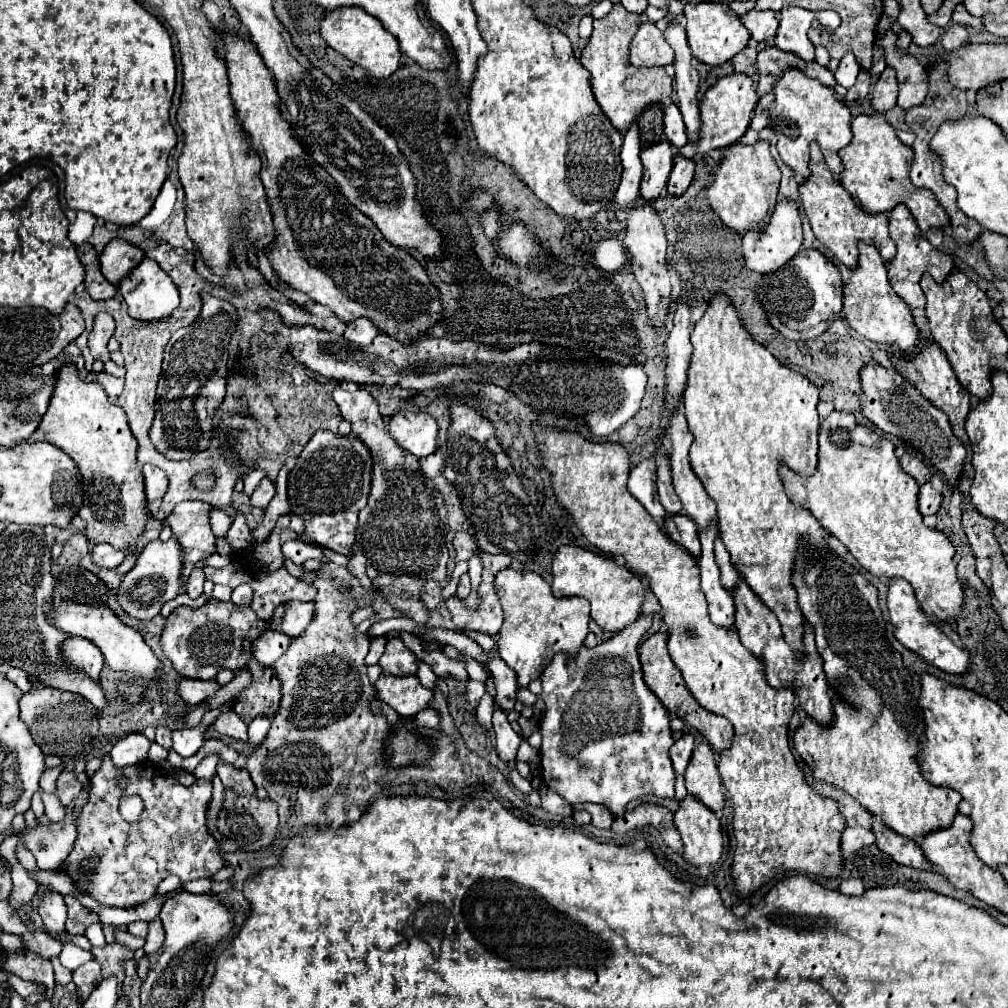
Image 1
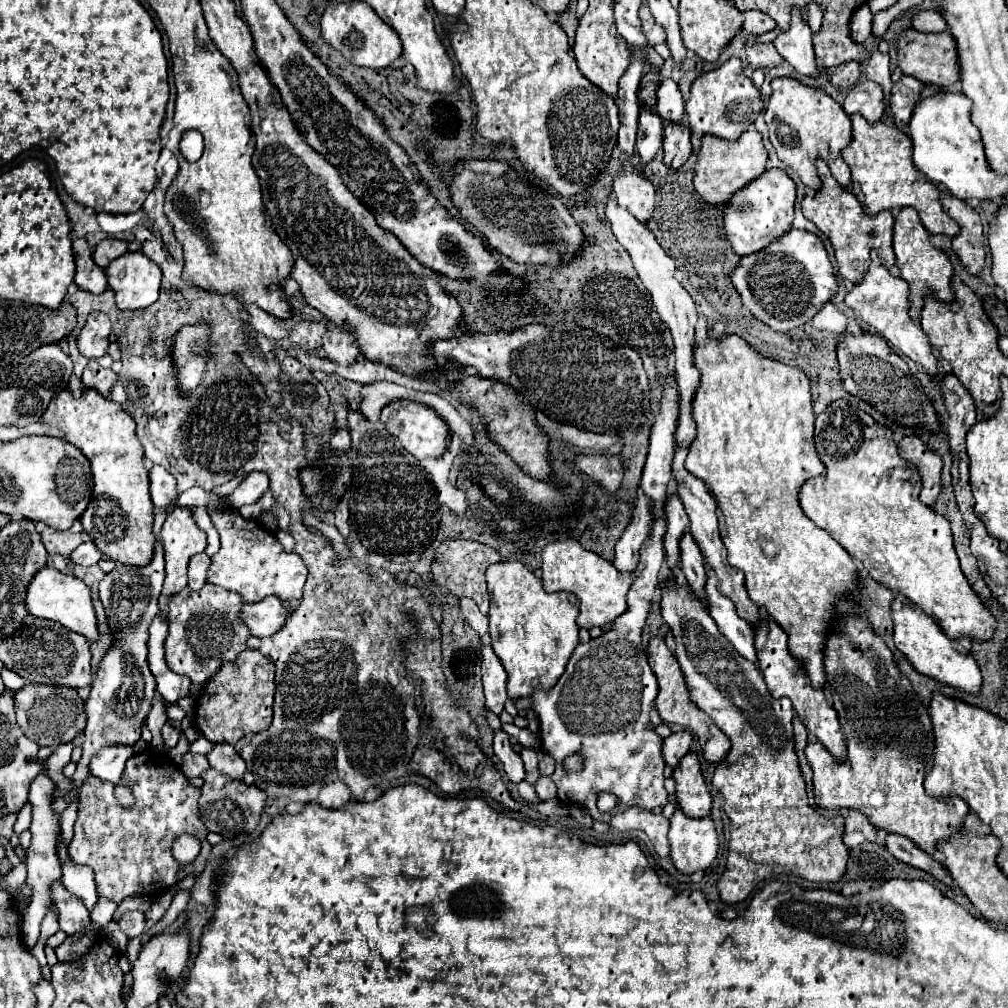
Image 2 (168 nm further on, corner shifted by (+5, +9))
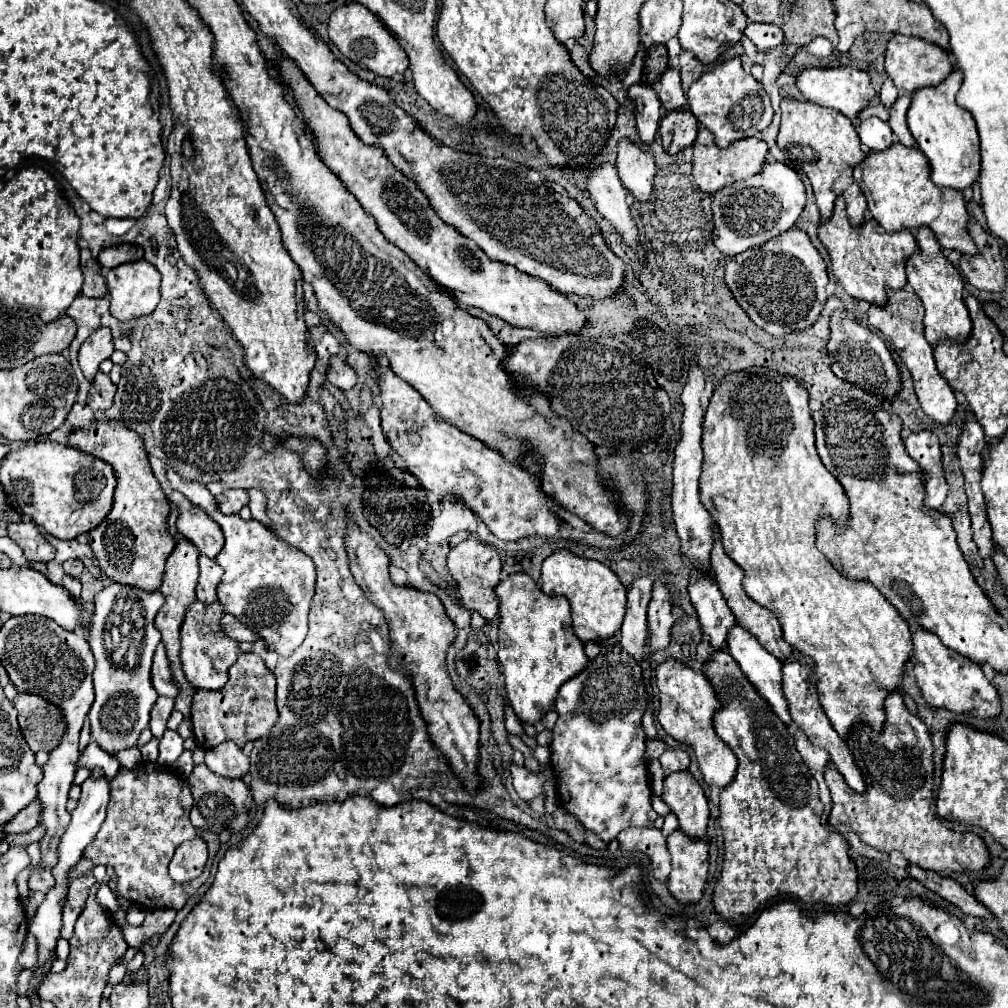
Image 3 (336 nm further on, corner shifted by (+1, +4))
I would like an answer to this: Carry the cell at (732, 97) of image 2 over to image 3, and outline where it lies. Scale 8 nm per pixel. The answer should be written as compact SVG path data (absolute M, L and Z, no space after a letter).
M740 58L726 60L714 70L700 76L688 90L688 102L690 112L704 128L708 128L714 134L714 142L720 148L726 148L740 138L756 136L758 132L770 126L774 116L766 90L756 78L752 78L752 74L744 72Z

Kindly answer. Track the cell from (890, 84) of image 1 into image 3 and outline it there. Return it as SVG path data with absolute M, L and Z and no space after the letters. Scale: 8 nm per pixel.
M866 118L858 128L858 136L862 144L870 148L870 152L882 152L894 142L890 126L878 118Z

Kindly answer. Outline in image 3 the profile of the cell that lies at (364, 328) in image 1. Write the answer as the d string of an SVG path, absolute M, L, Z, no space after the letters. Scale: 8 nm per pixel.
M332 356L328 372L326 372L326 380L332 386L336 386L342 392L346 392L346 390L350 390L356 384L356 374L340 356Z

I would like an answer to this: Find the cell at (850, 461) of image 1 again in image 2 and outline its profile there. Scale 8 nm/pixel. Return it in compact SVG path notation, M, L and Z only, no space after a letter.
M834 401L816 417L814 439L818 441L818 455L826 467L826 475L812 477L808 483L804 483L798 497L802 511L818 527L826 529L850 555L860 557L858 561L872 579L888 589L904 593L926 615L930 615L950 639L956 639L958 635L990 639L996 621L960 571L950 523L944 515L934 513L930 507L924 507L918 501L918 469L898 455L896 443L892 441L892 431L884 425L878 425L868 413L852 407L848 401Z

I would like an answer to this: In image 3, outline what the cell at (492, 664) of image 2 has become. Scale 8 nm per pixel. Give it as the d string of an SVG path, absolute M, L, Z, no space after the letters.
M506 706L506 730L510 734L516 734L516 736L522 736L524 734L524 728L522 728L520 720L514 716L512 708L508 708L508 706Z

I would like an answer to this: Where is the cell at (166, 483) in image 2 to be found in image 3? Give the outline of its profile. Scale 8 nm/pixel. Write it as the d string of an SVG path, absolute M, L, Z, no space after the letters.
M170 492L168 500L180 510L176 524L178 534L182 538L188 538L204 556L216 558L224 546L222 528L202 508L196 508L196 504L192 504L184 494Z

